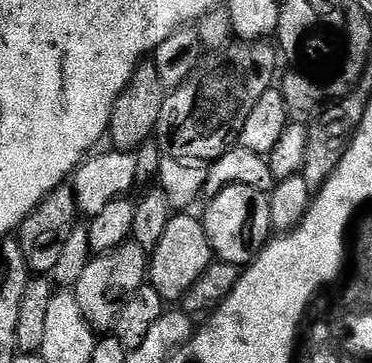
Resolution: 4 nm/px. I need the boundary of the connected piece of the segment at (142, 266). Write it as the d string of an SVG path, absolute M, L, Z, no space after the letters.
M128 240L104 254L96 254L88 262L85 272L81 272L81 280L73 287L77 304L81 304L81 312L85 320L96 332L107 332L115 325L115 319L123 311L123 303L130 298L137 288L145 285L149 274L149 254L133 240Z

